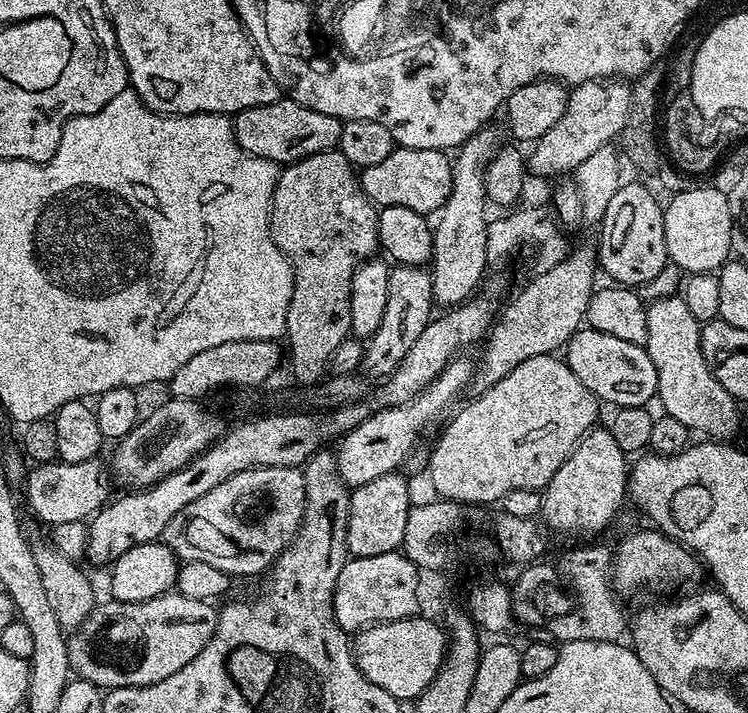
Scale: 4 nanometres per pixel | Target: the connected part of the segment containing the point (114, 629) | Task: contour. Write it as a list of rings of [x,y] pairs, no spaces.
[[[175,590],[146,602],[122,602],[111,598],[105,600],[105,604],[97,603],[80,627],[67,637],[69,669],[95,688],[141,688],[147,684],[162,682],[162,678],[178,674],[178,670],[182,670],[186,662],[194,662],[194,658],[202,654],[206,642],[214,638],[218,612],[209,601],[186,598]]]

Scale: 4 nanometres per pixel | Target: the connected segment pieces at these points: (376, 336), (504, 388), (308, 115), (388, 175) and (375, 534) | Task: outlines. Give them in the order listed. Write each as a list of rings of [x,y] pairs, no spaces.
[[[396,264],[389,271],[388,277],[390,291],[386,297],[386,311],[382,314],[382,322],[378,322],[378,330],[367,337],[358,369],[359,375],[365,378],[374,376],[376,380],[398,370],[402,358],[406,358],[410,346],[414,346],[414,341],[422,334],[422,330],[426,330],[428,321],[434,316],[432,274],[427,267],[419,264]]]
[[[556,354],[526,358],[526,362],[522,362],[522,366],[518,366],[514,370],[510,370],[510,374],[506,374],[506,378],[502,378],[502,382],[490,386],[490,390],[486,390],[481,396],[469,399],[469,401],[469,404],[445,426],[444,433],[437,438],[436,445],[432,448],[432,457],[428,460],[428,476],[432,479],[435,495],[445,500],[454,500],[457,504],[465,506],[492,504],[495,500],[496,503],[503,501],[504,496],[510,494],[510,490],[542,490],[545,488],[550,482],[550,478],[554,478],[554,474],[558,474],[558,466],[562,466],[562,462],[566,462],[568,455],[576,448],[577,442],[591,428],[597,427],[596,415],[599,414],[600,408],[602,409],[601,401],[596,399],[593,392],[586,390],[586,386],[582,386],[582,382],[578,382],[574,370],[570,370],[568,363]]]
[[[281,98],[266,106],[254,106],[235,113],[232,129],[242,150],[287,166],[310,154],[333,151],[340,142],[342,122],[338,117],[307,109],[291,98]]]
[[[393,147],[384,161],[359,173],[360,188],[380,208],[407,206],[410,210],[418,210],[418,214],[431,217],[439,213],[452,189],[452,160],[444,156],[447,155],[441,150]]]
[[[399,471],[382,474],[382,478],[374,478],[374,482],[351,489],[350,514],[346,522],[349,557],[374,558],[374,554],[395,552],[403,545],[406,518],[410,518],[414,497],[408,493],[407,478],[400,475]]]

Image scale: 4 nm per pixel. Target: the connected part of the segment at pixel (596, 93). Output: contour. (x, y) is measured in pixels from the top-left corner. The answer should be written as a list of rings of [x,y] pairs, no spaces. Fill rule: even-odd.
[[[620,78],[591,80],[575,85],[568,93],[566,114],[562,114],[562,118],[558,118],[558,122],[554,122],[554,126],[550,126],[550,130],[546,130],[546,134],[542,134],[542,138],[531,145],[532,156],[530,152],[526,160],[529,173],[533,177],[535,175],[560,176],[563,172],[575,173],[576,168],[582,166],[582,162],[586,162],[586,158],[590,158],[590,154],[609,147],[619,137],[620,132],[626,126],[631,101],[632,85]]]

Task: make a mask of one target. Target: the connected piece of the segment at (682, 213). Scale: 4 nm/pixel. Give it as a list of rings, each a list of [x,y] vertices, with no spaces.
[[[715,186],[688,188],[663,205],[668,259],[684,274],[716,272],[729,259],[732,252],[732,211],[728,198],[729,193]]]

